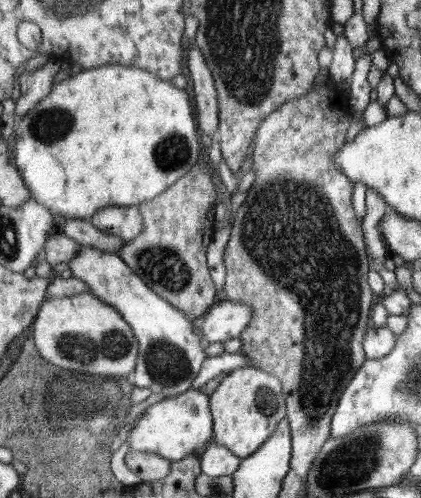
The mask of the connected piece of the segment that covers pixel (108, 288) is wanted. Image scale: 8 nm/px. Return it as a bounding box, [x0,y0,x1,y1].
[67,248,205,398]

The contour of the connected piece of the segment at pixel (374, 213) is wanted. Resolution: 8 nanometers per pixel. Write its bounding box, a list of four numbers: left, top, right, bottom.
[363,190,387,270]

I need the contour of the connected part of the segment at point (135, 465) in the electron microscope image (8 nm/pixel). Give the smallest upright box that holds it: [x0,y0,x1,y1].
[125,452,171,482]

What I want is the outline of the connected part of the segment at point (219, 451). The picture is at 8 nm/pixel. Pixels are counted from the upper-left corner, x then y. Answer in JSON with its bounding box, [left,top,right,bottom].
[201,440,239,478]

